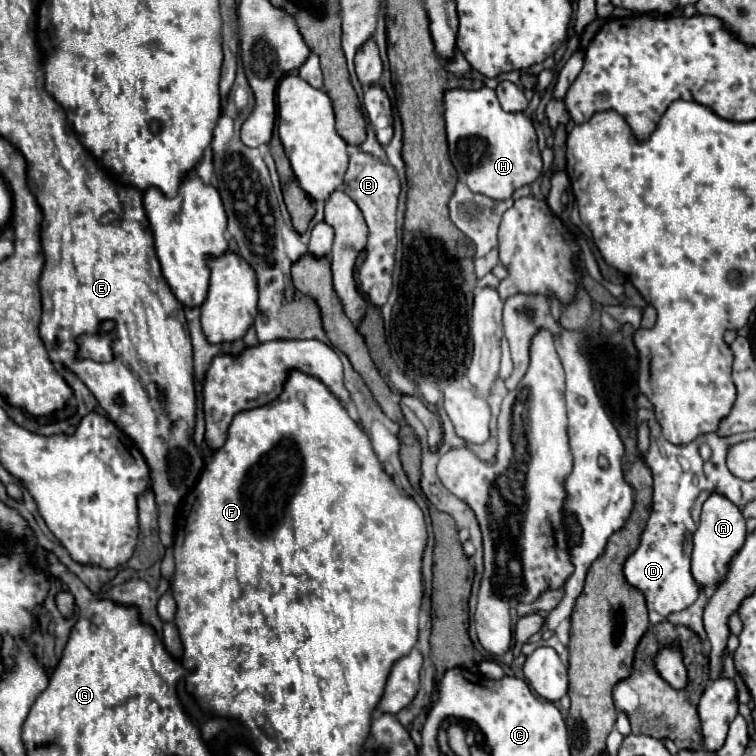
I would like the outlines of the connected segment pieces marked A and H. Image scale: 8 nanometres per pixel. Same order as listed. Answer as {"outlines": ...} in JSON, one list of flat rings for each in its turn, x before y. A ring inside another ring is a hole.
{"outlines":[[[711,492,711,496,705,500,701,510,701,522,699,528,693,532,693,554,691,554,691,572,695,580,701,586,719,584,721,576,725,576,725,568,729,566,729,560,741,548,745,542,747,530,745,530,745,518,741,516,741,510,725,498,721,492]],[[453,88,443,96,443,120,447,130,449,156,459,180,473,192,485,192,495,200,507,200,517,188,531,184,541,174,541,154,533,120,523,112,505,112,495,90]]]}

